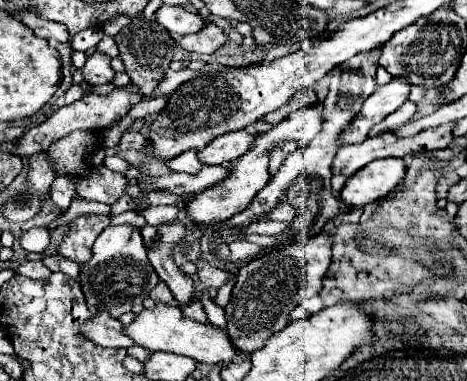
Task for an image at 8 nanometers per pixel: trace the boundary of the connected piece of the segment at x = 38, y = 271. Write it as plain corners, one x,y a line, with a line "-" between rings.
26,261
26,263
18,265
16,271
30,279
48,279
48,275
50,275
50,269
42,261

